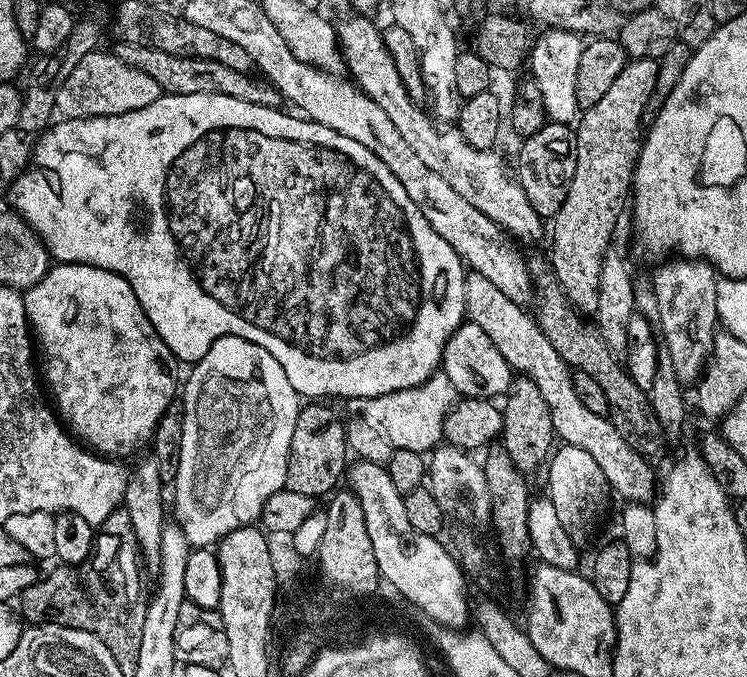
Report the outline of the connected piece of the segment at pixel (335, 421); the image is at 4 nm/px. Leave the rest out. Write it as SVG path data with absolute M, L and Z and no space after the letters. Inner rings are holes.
M308 402L303 405L298 414L298 422L294 422L294 438L290 438L290 454L286 466L286 482L284 486L294 490L294 494L306 494L313 498L327 497L341 483L350 460L350 451L345 432L345 421L336 417L332 408L327 408L324 402Z

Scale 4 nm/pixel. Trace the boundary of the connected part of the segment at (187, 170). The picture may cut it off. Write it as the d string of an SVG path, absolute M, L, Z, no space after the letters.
M162 94L157 100L150 102L150 106L142 106L142 110L130 110L130 114L95 116L94 118L82 118L81 120L60 118L40 133L40 139L35 144L34 163L26 167L10 185L10 191L16 195L12 200L13 205L11 204L11 207L16 215L20 216L35 230L53 261L62 264L94 264L97 268L118 272L122 278L126 278L126 282L130 282L130 286L134 290L146 318L150 318L154 330L160 335L162 342L166 342L166 346L170 346L170 350L175 352L177 361L184 363L185 360L185 365L197 364L206 354L206 350L210 350L210 346L214 346L214 342L218 338L237 336L238 338L246 338L250 342L262 346L262 350L274 354L274 358L278 358L278 366L282 366L282 370L286 370L286 376L290 378L290 386L294 386L294 390L301 398L345 396L345 401L351 402L353 400L378 398L382 394L390 394L391 392L418 386L422 382L429 380L441 367L446 342L456 332L456 329L465 323L464 277L466 275L466 265L460 259L459 254L451 248L450 243L446 242L445 238L442 238L442 234L438 234L438 230L434 230L430 226L430 222L426 222L422 210L418 210L418 206L414 206L414 202L410 202L410 194L406 194L402 182L398 182L398 178L394 178L394 174L390 174L390 166L386 166L386 162L382 162L382 158L378 158L378 154L374 154L370 150L366 150L366 146L354 142L354 138L346 138L326 126L315 124L313 120L301 118L296 114L291 115L287 116L284 110L280 108L254 106L254 102L230 98L226 94L186 94L185 96Z

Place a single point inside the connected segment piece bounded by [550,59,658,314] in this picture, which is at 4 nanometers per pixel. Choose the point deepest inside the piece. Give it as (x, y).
(608, 138)

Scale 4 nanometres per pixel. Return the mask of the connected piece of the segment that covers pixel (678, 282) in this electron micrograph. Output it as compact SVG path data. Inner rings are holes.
M668 258L657 272L651 273L654 295L658 298L661 337L666 340L677 378L684 386L699 381L712 356L718 331L718 273L706 260ZM665 263L665 264L664 264Z

